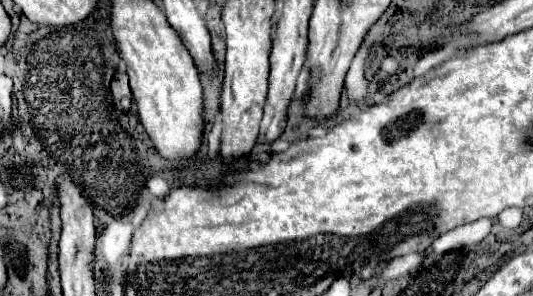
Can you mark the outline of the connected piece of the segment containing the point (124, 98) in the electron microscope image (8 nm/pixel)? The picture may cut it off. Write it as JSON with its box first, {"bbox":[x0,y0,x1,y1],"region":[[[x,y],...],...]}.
{"bbox":[111,72,131,112],"region":[[[125,72],[115,74],[115,78],[111,82],[111,96],[113,96],[113,108],[117,112],[129,112],[131,88],[129,88],[129,80],[127,80]]]}

